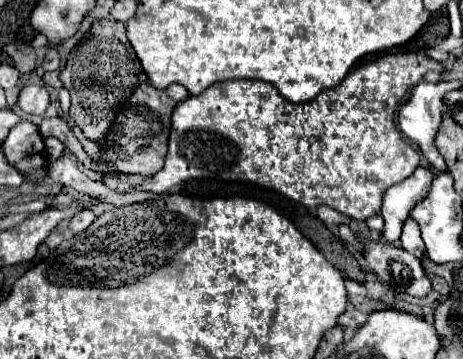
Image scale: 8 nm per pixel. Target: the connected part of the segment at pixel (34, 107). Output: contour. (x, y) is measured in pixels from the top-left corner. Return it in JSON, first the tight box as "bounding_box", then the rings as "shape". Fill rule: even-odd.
{"bounding_box":[18,84,50,116],"shape":[[[38,84],[24,86],[20,96],[18,96],[18,106],[26,114],[42,116],[46,112],[48,104],[50,104],[50,94],[44,86],[38,86]]]}

